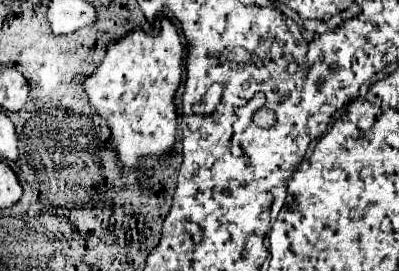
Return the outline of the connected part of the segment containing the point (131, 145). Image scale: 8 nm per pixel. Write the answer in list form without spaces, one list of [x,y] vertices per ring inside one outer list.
[[[161,19],[161,33],[147,35],[141,29],[131,31],[125,39],[107,47],[103,63],[83,83],[89,103],[109,123],[111,139],[117,149],[123,169],[139,169],[139,159],[145,155],[165,155],[177,134],[177,114],[174,105],[181,84],[184,45],[169,19]]]

